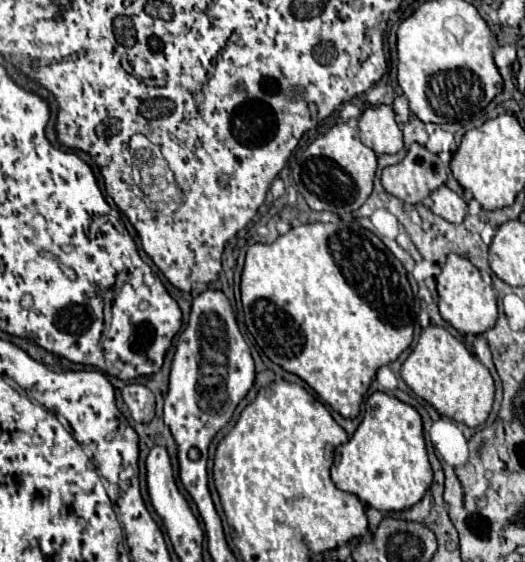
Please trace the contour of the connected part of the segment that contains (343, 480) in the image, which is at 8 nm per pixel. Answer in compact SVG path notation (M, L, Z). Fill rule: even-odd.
M386 392L370 394L360 426L346 444L336 448L330 478L340 490L356 494L366 506L382 512L398 512L414 506L432 484L432 466L424 446L420 414L396 396Z

